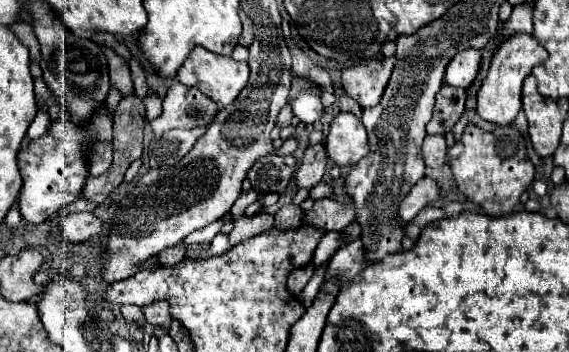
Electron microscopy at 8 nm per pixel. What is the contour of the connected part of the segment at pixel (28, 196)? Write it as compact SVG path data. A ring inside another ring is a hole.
M99 109L93 115L93 121L87 129L87 133L73 129L69 117L61 113L61 119L49 127L49 131L25 145L19 151L19 171L23 177L23 187L19 193L19 211L21 217L31 223L39 225L47 221L55 211L65 207L67 203L75 201L81 193L81 187L87 181L85 173L85 161L81 161L81 141L93 141L97 137L99 141L111 141L113 127L111 127L111 115L107 115L107 109Z

